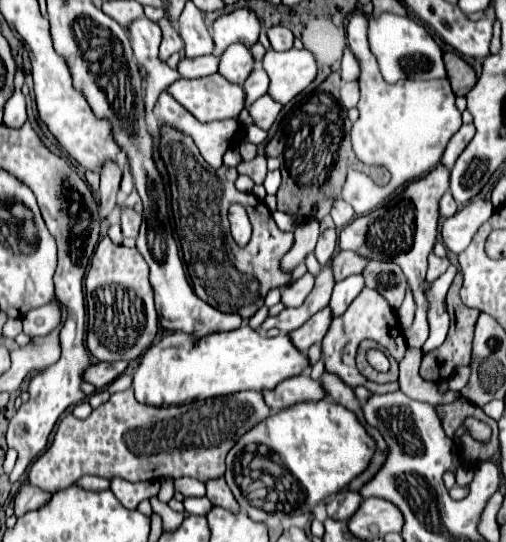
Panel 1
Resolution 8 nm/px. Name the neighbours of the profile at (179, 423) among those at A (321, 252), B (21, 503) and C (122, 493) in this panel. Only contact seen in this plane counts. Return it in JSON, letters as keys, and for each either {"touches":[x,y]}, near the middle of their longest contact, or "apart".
{"A":"apart","B":{"touches":[39,486]},"C":{"touches":[135,481]}}

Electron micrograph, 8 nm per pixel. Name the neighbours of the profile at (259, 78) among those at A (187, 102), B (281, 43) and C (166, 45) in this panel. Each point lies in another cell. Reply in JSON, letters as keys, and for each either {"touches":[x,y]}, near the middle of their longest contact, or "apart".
{"A":{"touches":[244,95]},"B":"apart","C":"apart"}

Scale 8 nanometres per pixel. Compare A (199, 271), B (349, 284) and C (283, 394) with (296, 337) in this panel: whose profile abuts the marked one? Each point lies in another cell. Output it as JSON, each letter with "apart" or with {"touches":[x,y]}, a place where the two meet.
{"A":"apart","B":{"touches":[330,312]},"C":"apart"}

